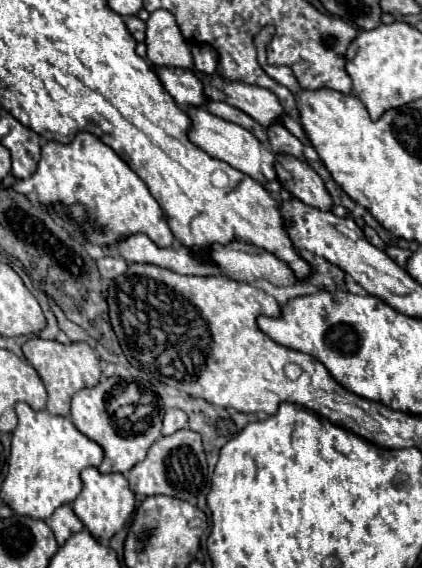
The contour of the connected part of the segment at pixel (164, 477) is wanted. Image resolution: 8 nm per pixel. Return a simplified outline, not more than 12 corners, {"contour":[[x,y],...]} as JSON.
{"contour":[[193,430],[161,436],[127,474],[135,494],[189,504],[207,488]]}

